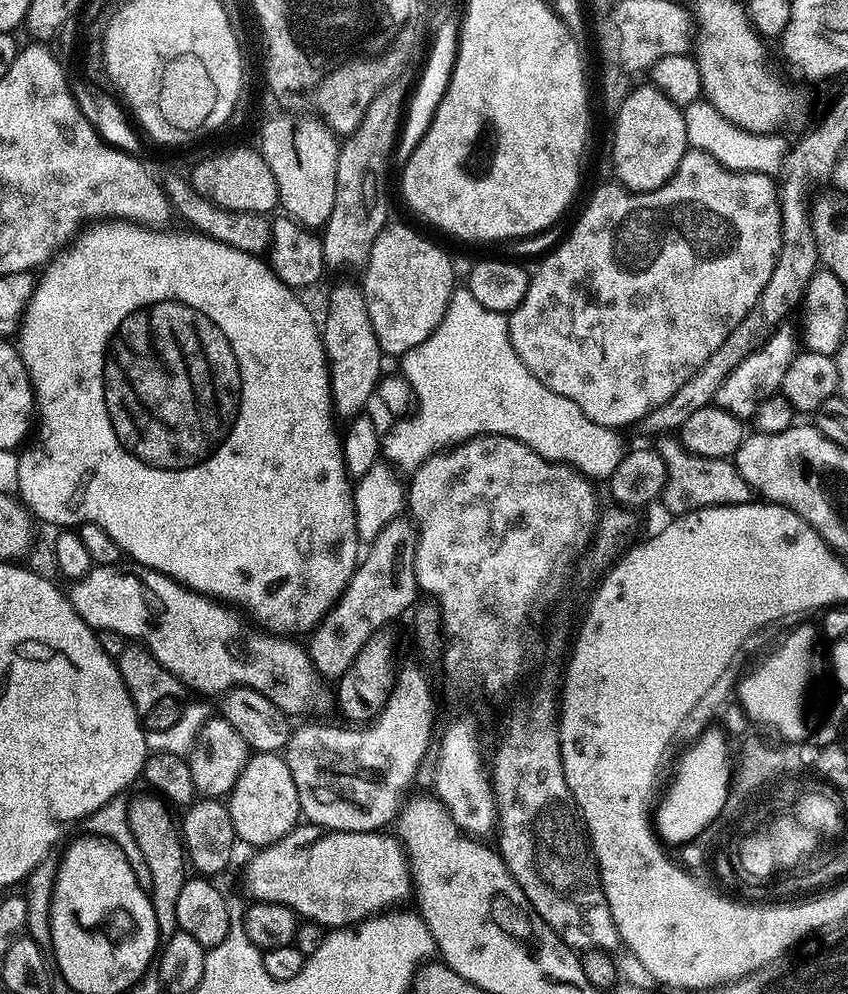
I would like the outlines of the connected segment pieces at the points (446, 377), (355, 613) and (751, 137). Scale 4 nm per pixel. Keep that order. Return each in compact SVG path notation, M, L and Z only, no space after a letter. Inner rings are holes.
M467 286L455 289L446 306L446 314L442 314L442 322L426 338L426 342L418 342L400 359L400 372L407 378L412 387L414 411L407 418L400 418L389 432L382 436L383 457L394 465L401 473L411 474L422 462L426 462L437 452L455 448L466 440L476 436L509 436L534 450L542 458L552 460L555 464L567 464L569 468L581 472L583 476L596 482L607 481L614 474L618 462L626 451L620 445L621 436L615 428L603 428L598 422L586 418L582 410L570 398L562 398L562 394L554 394L514 354L514 346L508 333L508 316L502 312L486 310L474 294L470 294Z
M397 518L391 520L378 534L378 538L367 545L362 559L357 563L355 574L344 587L344 593L336 601L335 608L325 614L311 633L309 656L321 676L339 678L343 675L354 658L358 658L358 650L366 646L375 632L391 625L388 624L391 620L398 619L408 607L411 609L417 603L417 539L415 523L408 518Z
M706 99L695 100L682 109L686 122L686 138L693 149L718 158L731 172L757 172L772 176L772 148L780 144L780 136L767 132L747 132L726 118Z

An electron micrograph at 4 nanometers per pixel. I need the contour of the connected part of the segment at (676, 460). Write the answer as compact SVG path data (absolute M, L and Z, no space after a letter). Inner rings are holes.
M664 438L658 444L662 462L666 462L666 486L662 490L660 500L669 513L669 517L685 516L694 510L717 508L718 506L742 506L753 503L754 493L750 482L742 478L731 459L702 458L698 454L688 452L681 446L679 439Z

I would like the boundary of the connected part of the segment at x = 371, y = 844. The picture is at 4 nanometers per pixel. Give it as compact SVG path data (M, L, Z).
M307 822L301 823L299 826L292 829L280 839L278 842L268 844L265 848L253 851L252 857L248 860L248 865L244 868L244 884L248 887L248 892L252 895L253 901L259 902L265 900L271 904L285 904L287 908L292 909L293 912L299 914L305 921L313 924L323 926L328 930L335 930L337 928L347 928L351 925L357 924L360 920L366 920L370 916L375 916L385 910L391 909L399 900L409 899L410 893L413 891L412 878L408 871L408 857L404 854L404 849L395 835L381 834L379 831L375 832L334 832L319 828L317 824L310 824Z

